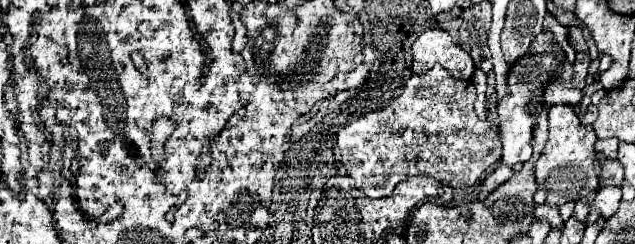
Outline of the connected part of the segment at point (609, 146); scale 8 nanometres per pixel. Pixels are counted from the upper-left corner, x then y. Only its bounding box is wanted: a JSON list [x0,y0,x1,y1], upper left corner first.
[596,139,618,159]

